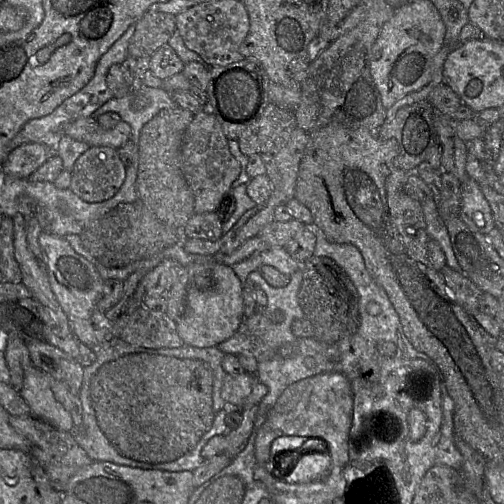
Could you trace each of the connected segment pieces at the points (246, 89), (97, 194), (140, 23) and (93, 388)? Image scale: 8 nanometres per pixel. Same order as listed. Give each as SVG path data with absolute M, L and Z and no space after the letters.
M232 71L218 79L216 100L224 120L248 122L257 108L255 83L243 72Z
M90 147L71 170L69 189L88 203L106 201L116 194L126 177L118 150L111 147Z
M148 10L135 23L135 31L128 44L128 57L151 57L159 48L168 45L175 31L175 15Z
M136 354L127 355L116 361L101 366L93 375L90 383L90 396L98 425L110 443L118 452L133 461L151 465L169 463L191 452L204 434L211 428L215 413L213 411L213 372L208 363L201 360L176 359L173 357Z

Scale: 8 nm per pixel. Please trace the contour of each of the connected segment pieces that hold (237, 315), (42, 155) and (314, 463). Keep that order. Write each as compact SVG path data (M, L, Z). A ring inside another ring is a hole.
M218 263L213 267L212 285L209 288L192 288L188 291L185 309L176 321L176 327L186 346L217 347L238 332L244 318L243 284L230 266Z
M23 144L9 152L1 169L6 175L14 178L29 178L53 154L56 153L44 144Z
M323 445L312 454L303 455L296 461L292 471L284 476L288 484L307 483L324 476L330 468L330 456L323 452Z

